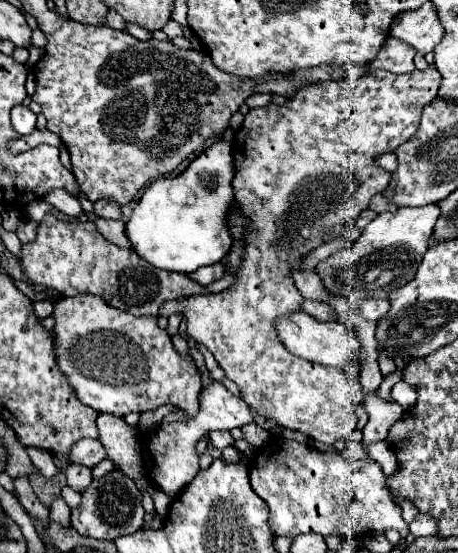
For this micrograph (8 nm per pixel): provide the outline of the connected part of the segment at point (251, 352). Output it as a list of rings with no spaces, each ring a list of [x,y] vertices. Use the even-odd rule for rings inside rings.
[[[377,69],[373,73],[367,73],[363,77],[357,77],[357,79],[341,79],[341,81],[323,81],[317,85],[309,85],[309,87],[303,87],[293,99],[289,99],[285,105],[267,105],[267,107],[255,107],[251,109],[247,115],[245,115],[245,123],[243,127],[235,133],[235,139],[233,139],[233,165],[235,165],[235,177],[233,177],[233,191],[235,191],[235,201],[239,205],[243,205],[243,213],[251,219],[251,225],[247,229],[247,247],[245,247],[245,261],[243,261],[243,269],[235,273],[237,277],[237,283],[227,289],[227,291],[221,291],[221,293],[215,293],[215,295],[195,295],[195,297],[187,297],[183,301],[167,301],[161,305],[161,315],[169,315],[169,313],[181,313],[187,321],[187,333],[191,339],[195,339],[197,343],[205,345],[213,357],[217,359],[219,367],[225,371],[225,375],[239,387],[241,391],[241,397],[243,401],[259,415],[267,417],[267,419],[273,419],[275,423],[279,423],[281,427],[287,427],[287,429],[297,429],[301,433],[305,433],[307,437],[315,439],[315,441],[321,441],[321,443],[335,443],[337,439],[347,439],[349,433],[357,427],[357,417],[355,417],[355,409],[357,405],[361,403],[363,399],[363,391],[361,391],[361,383],[351,383],[347,379],[347,375],[339,369],[331,369],[331,367],[323,367],[323,365],[315,365],[311,361],[305,361],[301,357],[295,357],[287,351],[287,347],[279,341],[277,337],[277,321],[279,317],[283,315],[291,315],[291,313],[297,313],[301,311],[301,305],[305,301],[305,297],[299,293],[299,289],[293,285],[293,281],[289,279],[289,273],[297,271],[297,265],[299,261],[313,249],[313,247],[319,247],[323,241],[343,233],[347,227],[355,225],[359,213],[363,209],[367,209],[369,205],[369,199],[375,195],[375,193],[381,193],[387,185],[389,185],[389,179],[391,179],[391,173],[383,171],[381,167],[373,165],[373,157],[375,155],[381,155],[381,153],[389,153],[389,151],[395,151],[401,143],[405,143],[419,127],[419,117],[421,117],[421,109],[431,103],[437,93],[439,93],[439,83],[441,83],[441,75],[437,69],[425,69],[425,71],[413,71],[413,73],[405,73],[405,75],[395,75],[395,73],[389,73],[389,71],[383,71],[383,69]]]

